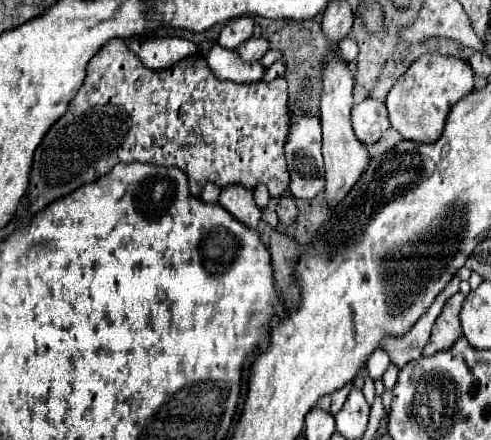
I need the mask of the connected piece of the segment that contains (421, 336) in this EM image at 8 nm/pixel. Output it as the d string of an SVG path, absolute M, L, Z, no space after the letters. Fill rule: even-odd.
M453 276L451 282L441 290L441 294L437 294L437 298L433 300L433 304L427 308L427 312L413 324L413 328L401 336L385 336L385 340L381 342L381 350L387 352L391 357L391 361L403 368L405 364L413 362L415 358L421 356L423 346L429 342L431 336L431 328L435 318L439 316L443 304L447 302L447 298L451 298L453 294L457 294L459 290L459 276Z

